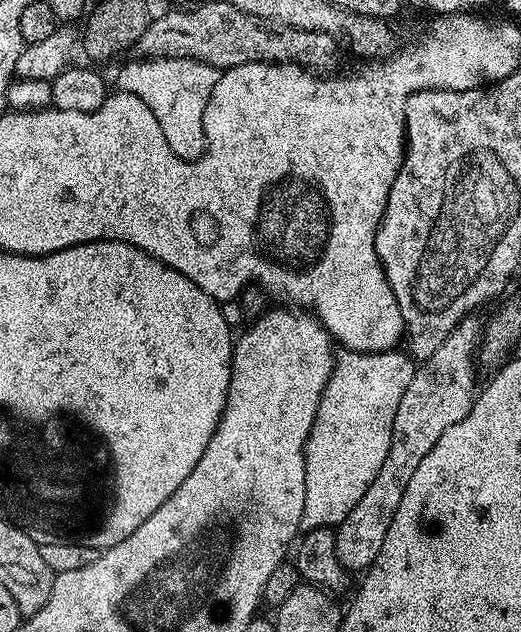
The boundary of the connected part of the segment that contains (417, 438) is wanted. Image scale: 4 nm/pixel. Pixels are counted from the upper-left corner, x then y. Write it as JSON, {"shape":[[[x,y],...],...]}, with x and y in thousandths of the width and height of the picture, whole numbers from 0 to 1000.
{"shape":[[[914,500],[889,503],[862,525],[856,538],[848,538],[848,544],[833,551],[827,563],[800,578],[787,601],[787,614],[779,614],[772,639],[764,639],[764,653],[756,657],[749,715],[741,722],[741,734],[733,734],[733,747],[726,747],[718,766],[702,772],[695,791],[679,797],[664,823],[643,834],[649,886],[664,902],[697,905],[714,894],[726,873],[733,873],[749,823],[756,823],[756,810],[764,810],[772,778],[779,778],[787,753],[795,753],[802,734],[810,734],[810,722],[818,722],[818,715],[825,715],[825,709],[841,703],[848,684],[856,684],[864,671],[879,671],[879,665],[887,665],[887,658],[902,652],[917,622],[914,585],[917,587],[923,527],[923,505],[914,505]]]}

